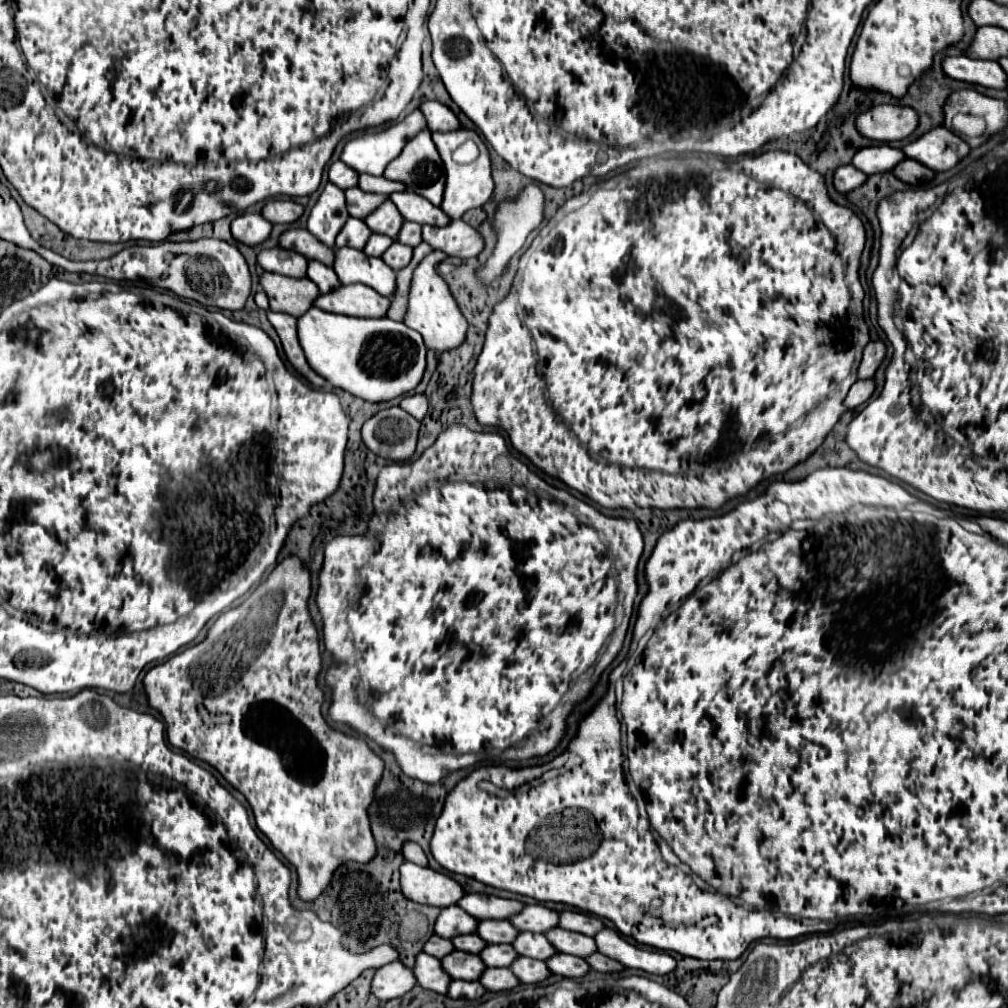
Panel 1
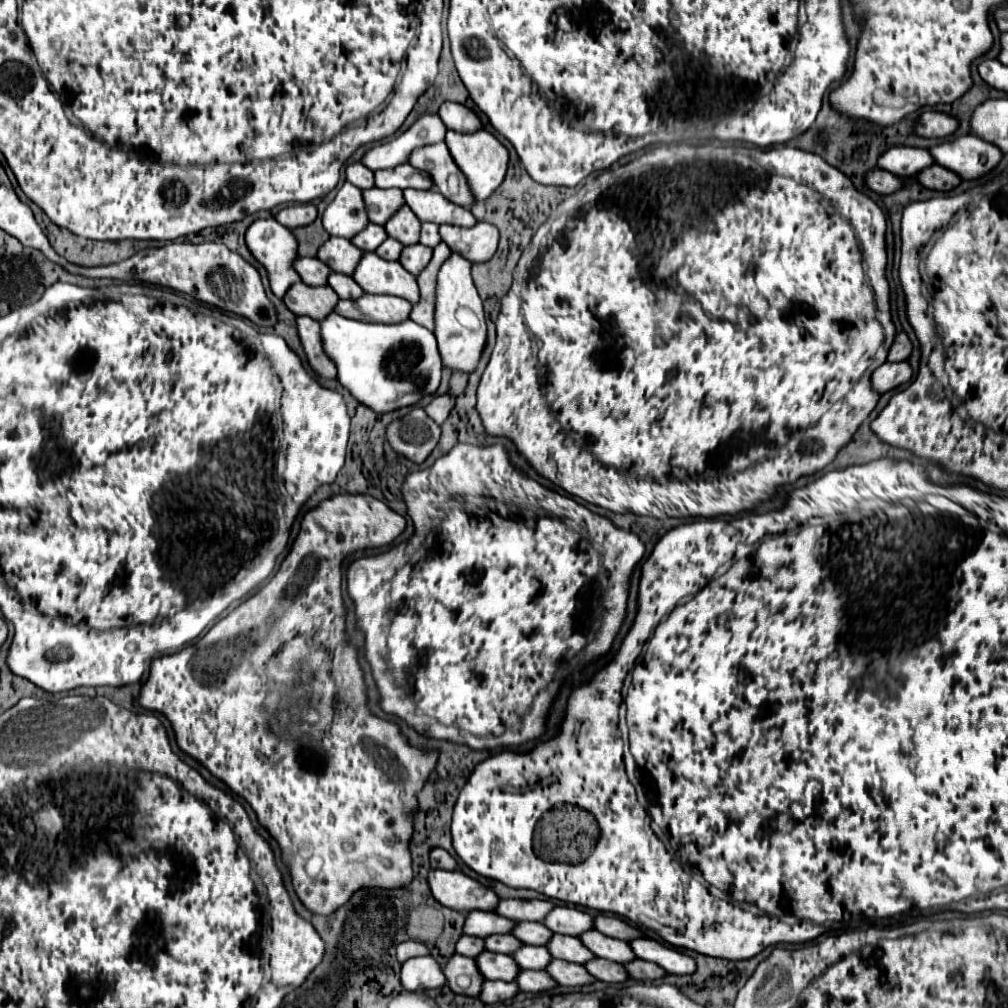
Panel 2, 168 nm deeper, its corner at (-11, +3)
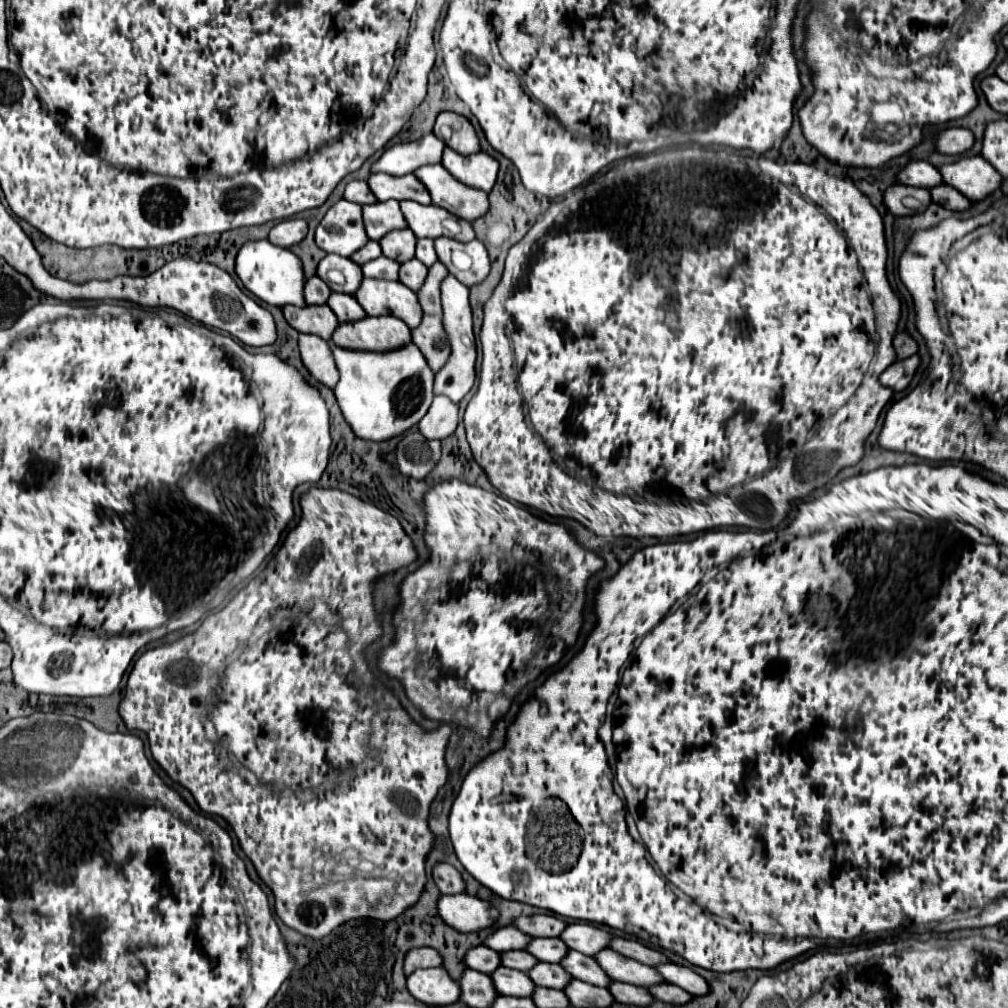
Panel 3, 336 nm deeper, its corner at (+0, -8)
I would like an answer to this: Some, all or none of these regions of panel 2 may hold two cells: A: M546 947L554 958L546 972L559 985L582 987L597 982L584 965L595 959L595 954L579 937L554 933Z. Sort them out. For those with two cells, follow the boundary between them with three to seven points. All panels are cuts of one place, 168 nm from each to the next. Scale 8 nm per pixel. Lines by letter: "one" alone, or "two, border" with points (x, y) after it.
A: two, border (554, 959), (564, 959), (583, 965)

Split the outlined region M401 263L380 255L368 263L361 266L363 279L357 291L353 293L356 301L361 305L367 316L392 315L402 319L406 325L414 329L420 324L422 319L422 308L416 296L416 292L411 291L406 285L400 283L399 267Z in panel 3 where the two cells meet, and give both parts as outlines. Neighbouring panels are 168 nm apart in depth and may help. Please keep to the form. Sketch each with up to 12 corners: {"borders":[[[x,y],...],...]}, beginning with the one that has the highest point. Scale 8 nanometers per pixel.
{"borders":[[[380,255],[361,266],[363,277],[399,280],[401,263]],[[363,277],[353,293],[367,316],[392,315],[414,329],[416,296],[400,280]]]}

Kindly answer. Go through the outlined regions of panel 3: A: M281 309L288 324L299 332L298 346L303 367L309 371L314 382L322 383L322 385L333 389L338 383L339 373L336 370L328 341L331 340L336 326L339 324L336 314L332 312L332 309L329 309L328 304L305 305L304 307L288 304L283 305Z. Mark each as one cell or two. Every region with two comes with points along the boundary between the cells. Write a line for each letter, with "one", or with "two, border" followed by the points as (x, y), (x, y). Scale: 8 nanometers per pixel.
A: two, border (299, 334), (304, 332), (316, 334), (327, 342)

